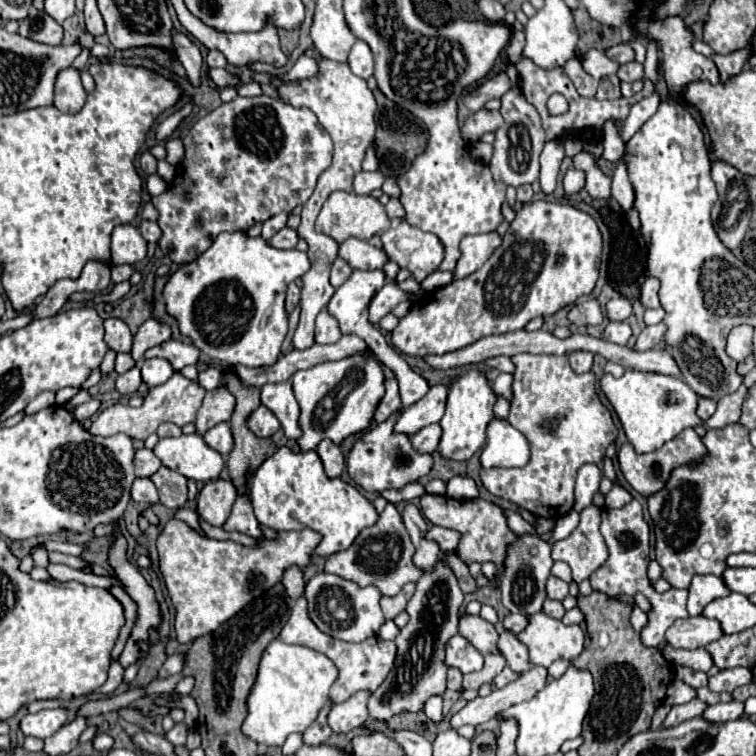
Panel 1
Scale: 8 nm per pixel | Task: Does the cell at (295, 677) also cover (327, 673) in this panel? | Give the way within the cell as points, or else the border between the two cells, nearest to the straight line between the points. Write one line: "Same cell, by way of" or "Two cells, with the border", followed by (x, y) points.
Same cell, by way of (317, 683)

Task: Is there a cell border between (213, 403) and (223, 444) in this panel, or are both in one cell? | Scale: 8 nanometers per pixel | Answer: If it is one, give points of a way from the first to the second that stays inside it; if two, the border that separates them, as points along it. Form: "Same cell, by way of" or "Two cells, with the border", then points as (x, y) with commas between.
Two cells, with the border (203, 436), (208, 430), (210, 430), (210, 428), (213, 428), (214, 426), (221, 424), (222, 422), (229, 423)

